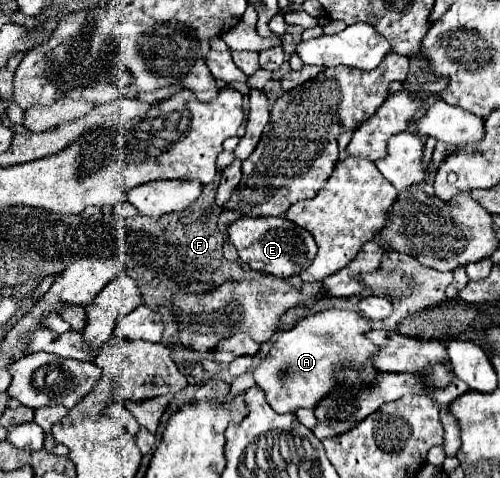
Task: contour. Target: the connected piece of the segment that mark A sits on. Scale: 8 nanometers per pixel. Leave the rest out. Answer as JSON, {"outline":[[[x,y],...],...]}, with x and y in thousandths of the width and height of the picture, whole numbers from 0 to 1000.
{"outline":[[[656,646],[616,659],[604,676],[592,676],[584,688],[552,705],[552,713],[536,726],[524,759],[508,772],[508,797],[532,818],[532,839],[540,851],[552,856],[552,864],[584,864],[600,851],[628,856],[628,847],[636,847],[636,839],[652,831],[648,814],[668,814],[672,805],[724,818],[740,810],[760,780],[756,772],[748,772],[744,759],[744,747],[756,730],[748,730],[748,718],[732,705],[732,697],[740,692],[744,672],[700,646]]]}

